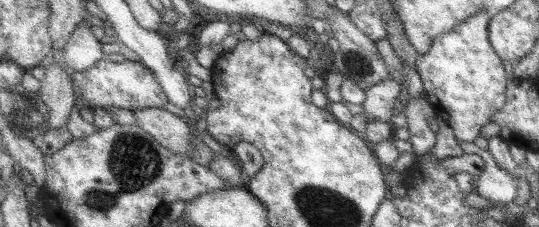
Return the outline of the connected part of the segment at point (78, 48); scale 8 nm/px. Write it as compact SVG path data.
M82 22L66 47L66 62L71 71L87 71L105 57L103 40L93 33L93 23Z

